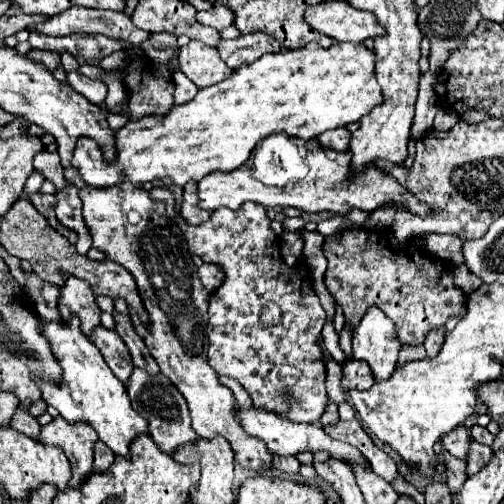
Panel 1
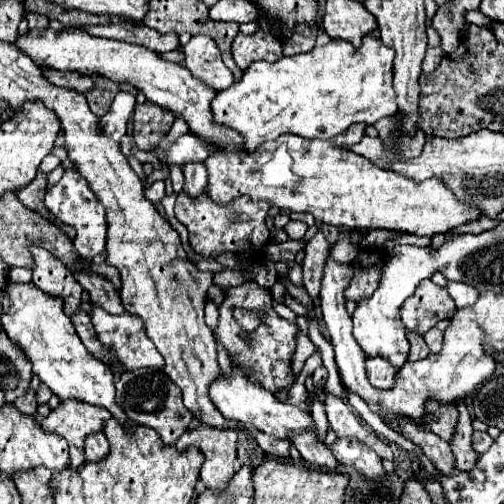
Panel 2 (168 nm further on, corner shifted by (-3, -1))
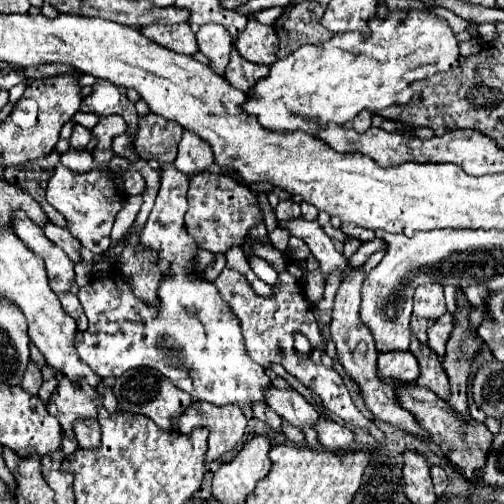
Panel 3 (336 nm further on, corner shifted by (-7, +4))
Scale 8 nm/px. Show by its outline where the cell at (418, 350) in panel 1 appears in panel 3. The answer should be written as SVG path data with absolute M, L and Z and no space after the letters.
M413 316L411 318L411 332L419 338L421 344L427 342L427 328L433 324L435 320L427 320L427 318L419 318L419 316Z

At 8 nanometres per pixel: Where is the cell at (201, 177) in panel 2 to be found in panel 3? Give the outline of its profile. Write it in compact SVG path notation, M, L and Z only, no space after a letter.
M183 130L181 142L179 142L179 152L175 158L175 168L179 168L185 174L197 174L203 172L207 166L211 166L213 152L211 148L193 132Z

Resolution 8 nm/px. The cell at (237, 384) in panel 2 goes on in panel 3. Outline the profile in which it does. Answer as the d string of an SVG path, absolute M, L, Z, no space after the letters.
M173 164L161 166L161 188L139 236L139 250L157 252L157 268L163 274L157 304L139 300L117 268L89 278L77 294L89 326L85 332L77 330L75 350L101 378L117 378L131 368L147 366L159 370L195 400L217 406L263 402L263 390L271 386L269 376L245 352L239 320L235 320L231 306L219 296L215 284L205 280L195 268L199 246L183 222L187 212L187 184L189 178Z

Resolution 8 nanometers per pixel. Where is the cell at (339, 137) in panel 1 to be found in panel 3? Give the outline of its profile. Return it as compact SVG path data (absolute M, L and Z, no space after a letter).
M359 112L359 116L353 120L353 128L361 134L361 132L365 132L367 128L371 128L371 112Z

